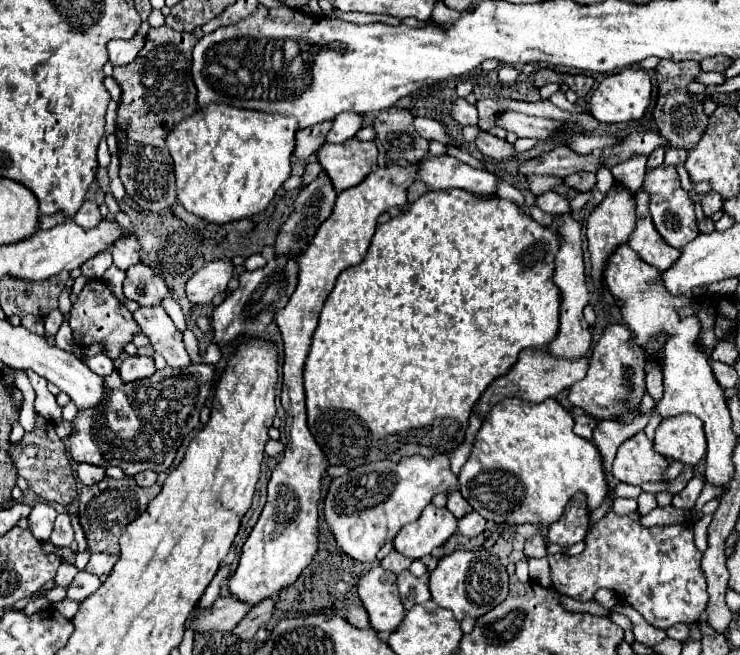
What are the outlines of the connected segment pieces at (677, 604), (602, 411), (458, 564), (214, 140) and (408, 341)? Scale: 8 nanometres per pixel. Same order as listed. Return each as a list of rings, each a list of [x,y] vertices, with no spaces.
[[[611,510],[593,524],[585,536],[585,550],[579,556],[547,554],[553,588],[579,602],[593,600],[599,588],[609,588],[643,614],[649,624],[661,630],[677,622],[697,622],[709,596],[701,570],[701,552],[693,542],[691,526],[671,524],[643,528],[639,518],[639,512],[619,516]]]
[[[609,326],[593,348],[587,376],[571,386],[569,402],[597,420],[619,416],[621,422],[631,422],[637,416],[635,410],[645,394],[645,354],[641,346],[635,344],[633,332],[627,326]]]
[[[455,550],[443,556],[437,568],[429,574],[431,598],[437,602],[437,606],[451,610],[457,620],[465,616],[479,618],[491,608],[495,608],[495,604],[503,602],[509,592],[507,582],[507,570],[501,560],[489,552],[479,550]]]
[[[209,104],[183,120],[167,136],[183,208],[203,220],[227,224],[267,208],[291,174],[297,120],[293,116]]]
[[[439,190],[427,192],[409,204],[407,212],[387,220],[377,226],[377,232],[371,240],[371,246],[365,258],[339,274],[335,288],[331,290],[319,324],[313,332],[311,350],[303,366],[303,384],[305,384],[305,406],[307,406],[307,426],[321,446],[323,454],[331,464],[357,468],[367,462],[391,460],[399,462],[407,456],[425,456],[433,458],[437,452],[453,452],[463,444],[465,432],[469,426],[469,416],[475,402],[481,398],[485,388],[499,376],[505,376],[509,368],[517,362],[517,356],[523,348],[545,348],[559,328],[559,290],[553,284],[553,258],[559,246],[559,236],[551,228],[539,226],[531,216],[523,214],[513,202],[493,198],[477,198],[463,190]]]

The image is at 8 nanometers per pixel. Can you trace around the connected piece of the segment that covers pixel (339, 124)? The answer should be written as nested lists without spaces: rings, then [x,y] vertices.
[[[343,112],[333,120],[333,128],[327,134],[327,142],[341,144],[345,140],[351,140],[361,128],[363,128],[363,116],[355,112]]]

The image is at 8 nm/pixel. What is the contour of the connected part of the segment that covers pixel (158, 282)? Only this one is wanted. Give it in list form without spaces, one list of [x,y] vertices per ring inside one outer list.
[[[135,264],[127,268],[123,282],[123,294],[127,300],[135,300],[141,306],[157,306],[165,296],[169,296],[169,288],[161,276],[157,276],[149,266]]]

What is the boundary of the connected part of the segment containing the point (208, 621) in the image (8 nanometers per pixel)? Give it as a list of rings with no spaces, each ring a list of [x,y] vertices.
[[[221,596],[213,602],[213,606],[209,610],[195,612],[187,626],[191,626],[193,632],[197,632],[197,634],[229,632],[231,628],[235,628],[235,624],[239,624],[239,620],[249,610],[251,608],[247,608],[247,604],[235,604],[235,600]]]

